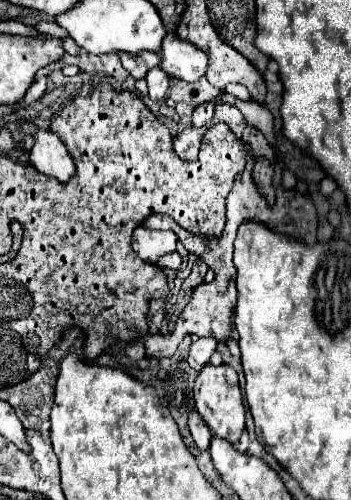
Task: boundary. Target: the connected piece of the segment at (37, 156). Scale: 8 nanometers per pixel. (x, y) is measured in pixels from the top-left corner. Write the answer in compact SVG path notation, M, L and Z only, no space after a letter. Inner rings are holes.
M21 121L21 133L31 133L35 138L35 145L31 149L31 165L41 173L57 177L59 181L69 181L75 173L75 165L59 141L59 137L51 131L43 131L37 127L27 126L27 121Z

